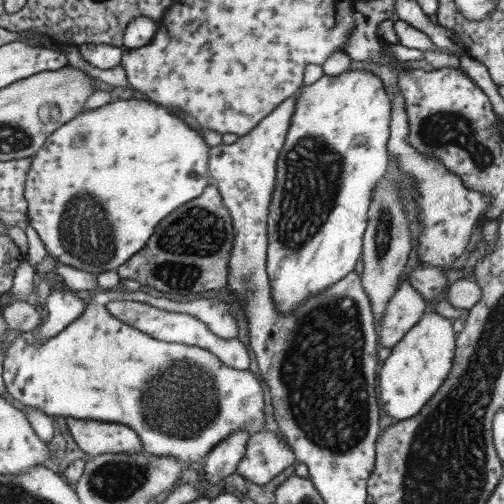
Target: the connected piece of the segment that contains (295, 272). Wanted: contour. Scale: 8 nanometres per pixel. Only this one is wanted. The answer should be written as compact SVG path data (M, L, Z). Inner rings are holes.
M349 70L337 76L322 75L315 83L304 85L296 93L296 112L292 118L292 126L289 129L284 149L279 155L277 166L277 185L273 193L273 201L269 207L269 249L268 249L268 271L272 277L273 296L277 304L277 310L281 314L293 314L301 304L309 302L313 295L319 295L321 291L327 290L333 283L339 282L345 275L351 273L361 251L361 236L363 228L368 226L368 209L371 207L373 189L375 183L381 181L385 176L387 168L386 141L388 140L390 123L390 104L387 94L381 85L379 78L369 71Z

